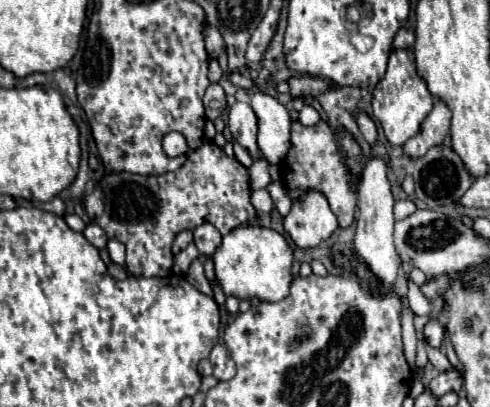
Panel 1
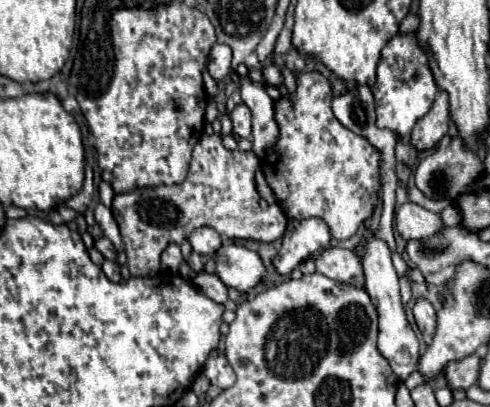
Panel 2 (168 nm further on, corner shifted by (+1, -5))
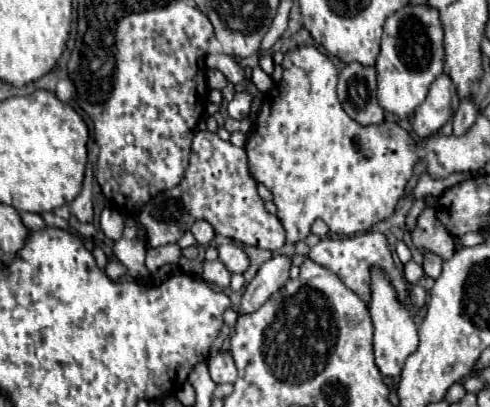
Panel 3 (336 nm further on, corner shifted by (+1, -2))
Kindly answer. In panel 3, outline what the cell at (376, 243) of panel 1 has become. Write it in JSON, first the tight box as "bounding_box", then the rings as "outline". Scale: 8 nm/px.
{"bounding_box":[369,266,419,378],"outline":[[[375,266],[371,268],[371,302],[369,302],[373,326],[375,326],[375,336],[373,336],[373,346],[375,346],[375,364],[381,370],[383,376],[397,378],[403,370],[403,364],[409,354],[415,352],[419,338],[417,338],[417,326],[405,308],[405,304],[399,300],[391,280],[385,276],[385,272]]]}

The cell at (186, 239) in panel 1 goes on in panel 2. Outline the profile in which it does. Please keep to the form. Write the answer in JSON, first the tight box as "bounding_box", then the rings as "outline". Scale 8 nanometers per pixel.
{"bounding_box":[161,243,183,273],"outline":[[[171,243],[163,253],[161,253],[161,267],[165,271],[173,271],[177,273],[179,271],[179,265],[183,263],[183,255],[181,255],[181,249],[177,243]]]}

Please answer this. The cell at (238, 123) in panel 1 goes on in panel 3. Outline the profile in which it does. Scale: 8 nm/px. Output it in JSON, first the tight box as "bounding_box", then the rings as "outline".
{"bounding_box":[229,92,251,120],"outline":[[[237,92],[235,98],[229,102],[229,116],[235,120],[247,118],[251,112],[251,96],[247,92]]]}

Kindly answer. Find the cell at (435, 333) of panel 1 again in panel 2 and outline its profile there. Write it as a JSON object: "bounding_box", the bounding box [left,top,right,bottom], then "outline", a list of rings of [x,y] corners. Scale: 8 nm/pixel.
{"bounding_box":[413,299,435,337],"outline":[[[417,299],[413,305],[413,315],[417,321],[417,327],[425,337],[431,337],[431,331],[435,331],[435,309],[427,299]]]}

